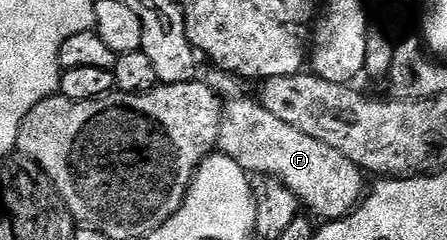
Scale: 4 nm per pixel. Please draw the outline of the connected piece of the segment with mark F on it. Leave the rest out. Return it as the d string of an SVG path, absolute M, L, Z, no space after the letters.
M234 98L227 99L223 103L221 132L218 137L219 149L221 153L236 160L247 173L256 176L269 176L280 181L283 186L289 188L299 200L299 203L314 212L321 221L334 221L346 218L365 197L366 180L364 172L358 166L352 164L346 156L340 154L334 148L323 144L320 140L315 140L312 136L307 136L300 132L298 128L293 128L290 124L285 124L284 120L279 120L272 112L260 105L257 99Z

